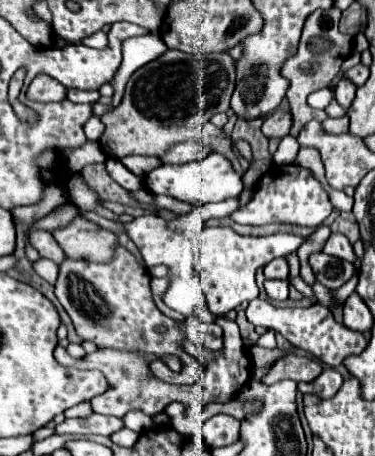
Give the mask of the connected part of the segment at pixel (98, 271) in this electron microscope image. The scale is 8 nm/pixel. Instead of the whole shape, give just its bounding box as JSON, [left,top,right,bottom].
[55,247,203,383]

